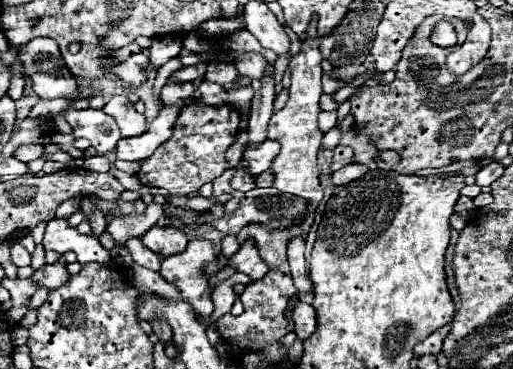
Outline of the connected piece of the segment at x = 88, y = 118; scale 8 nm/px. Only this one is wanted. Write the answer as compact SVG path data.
M67 109L63 113L65 121L73 127L73 137L85 137L91 141L91 147L105 155L115 149L121 139L117 123L97 109Z

